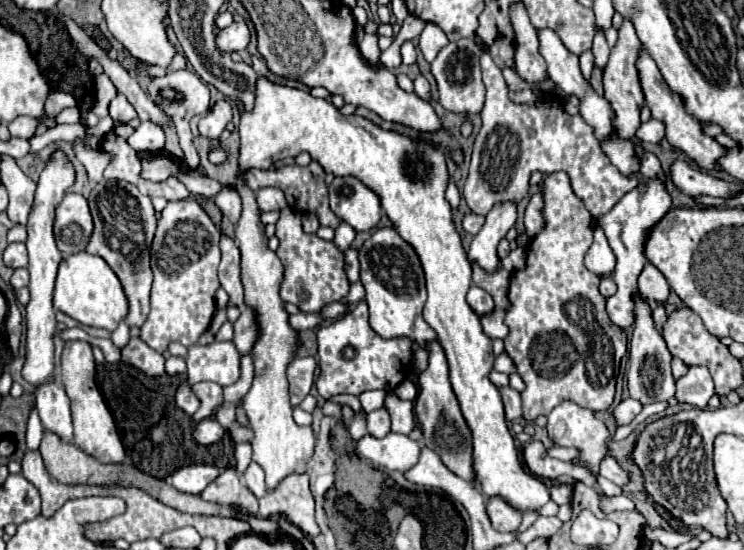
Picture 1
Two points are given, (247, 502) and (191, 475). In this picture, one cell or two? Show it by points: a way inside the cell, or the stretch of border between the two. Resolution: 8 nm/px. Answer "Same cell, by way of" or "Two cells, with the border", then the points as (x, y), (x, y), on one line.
Two cells, with the border (201, 497), (201, 493), (219, 476), (220, 472)

